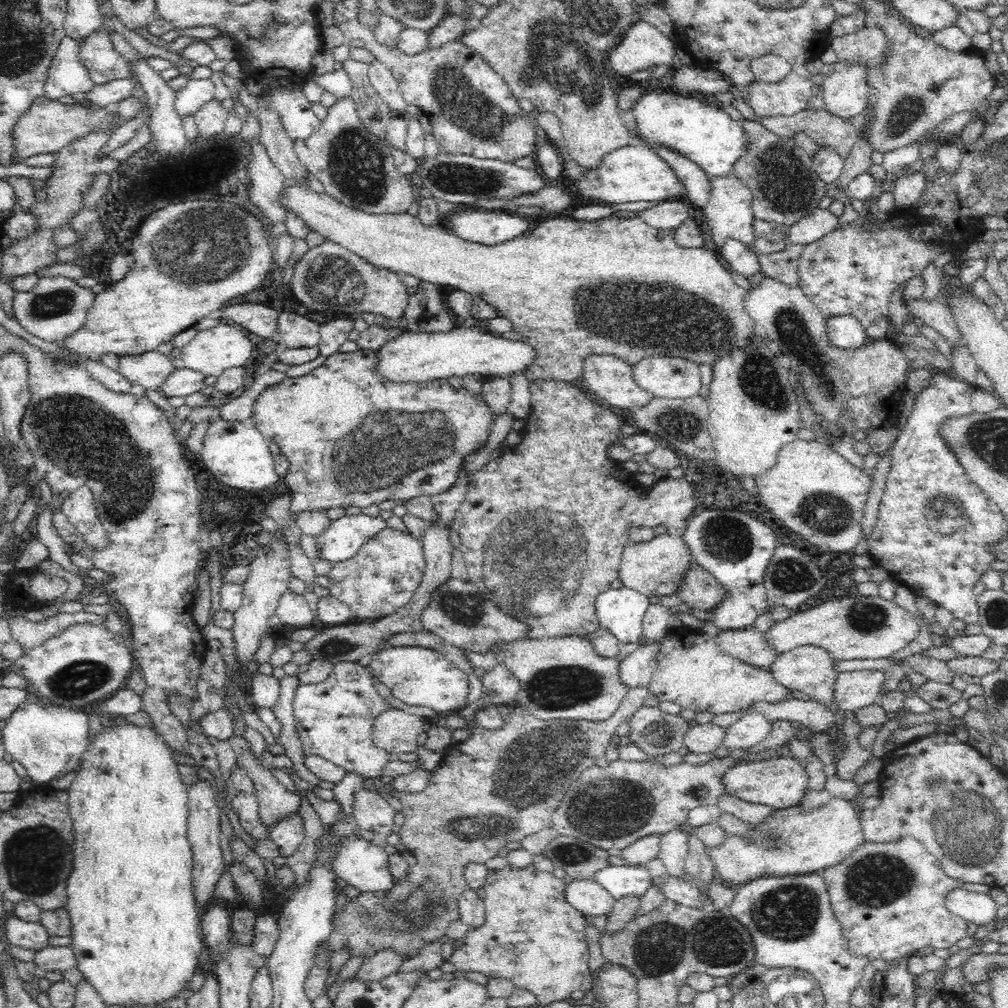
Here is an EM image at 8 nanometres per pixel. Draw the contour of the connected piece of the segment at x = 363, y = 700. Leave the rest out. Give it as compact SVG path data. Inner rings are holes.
M360 662L333 664L330 676L320 684L301 684L295 692L293 715L303 754L322 756L347 772L373 780L383 776L390 756L372 743L373 718L388 709L376 691L370 672Z

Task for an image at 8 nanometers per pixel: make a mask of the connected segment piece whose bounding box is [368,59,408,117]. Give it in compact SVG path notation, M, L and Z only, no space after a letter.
M374 59L368 65L369 81L379 94L380 98L387 104L390 114L401 116L408 109L407 102L403 100L398 81L389 72L384 62Z

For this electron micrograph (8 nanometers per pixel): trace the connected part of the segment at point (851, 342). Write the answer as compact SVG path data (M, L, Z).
M833 316L826 322L832 345L841 349L857 349L868 341L866 328L853 316Z

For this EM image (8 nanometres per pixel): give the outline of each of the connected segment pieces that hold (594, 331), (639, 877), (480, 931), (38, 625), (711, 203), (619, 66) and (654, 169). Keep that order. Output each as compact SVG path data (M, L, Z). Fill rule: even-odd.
M294 183L294 185L280 191L279 203L286 210L297 214L312 231L319 232L328 241L350 249L354 254L364 258L377 268L390 270L402 276L410 275L420 279L420 281L426 281L436 286L451 286L466 293L477 294L482 300L496 309L498 317L510 320L512 331L524 336L524 343L534 347L535 359L527 366L527 371L523 372L532 381L556 379L567 383L578 383L583 373L583 362L591 354L614 355L631 365L650 355L682 357L685 360L694 361L698 366L701 364L713 365L714 361L717 361L722 355L750 344L752 338L756 338L756 335L761 333L761 328L754 323L752 317L748 316L744 309L744 298L746 298L748 290L735 284L732 273L728 272L722 266L722 263L718 261L718 258L714 255L714 249L681 247L675 241L675 229L650 227L638 216L625 218L612 214L612 216L602 218L602 220L582 222L582 220L572 220L572 218L554 218L554 214L552 214L552 220L548 220L548 216L546 216L545 222L545 217L542 218L542 224L536 226L534 230L532 229L532 232L526 232L494 246L484 246L477 242L468 242L446 228L426 226L421 223L417 216L410 215L407 212L400 214L370 214L356 208L351 209L326 192L318 193L310 187L306 187L306 185L298 185L298 183ZM640 286L644 286L644 292L648 292L648 294L636 294L634 290L640 288Z
M608 865L598 870L592 880L617 901L626 896L642 898L652 887L650 878L652 876L646 867Z
M530 864L526 868L506 866L490 870L486 884L478 895L484 901L485 921L482 926L470 928L465 936L453 942L450 961L457 970L480 972L489 979L503 978L512 981L516 987L535 994L539 1006L558 1001L591 1004L591 974L589 967L589 942L584 932L585 916L572 908L566 900L568 881L556 872L544 872Z
M86 611L68 614L59 612L53 616L46 617L39 622L31 622L26 618L8 618L10 619L11 635L14 640L23 646L24 650L32 650L37 646L42 646L48 638L55 637L61 630L67 626L78 623L94 623L94 625L104 625L106 616L86 613Z
M722 175L709 177L711 182L711 196L704 208L704 216L708 220L710 232L712 232L714 246L722 248L727 238L735 238L745 245L752 244L755 241L753 237L753 220L755 218L752 210L753 196L748 187L734 176Z
M637 21L622 34L617 45L606 55L610 60L612 70L619 76L628 78L632 73L646 71L648 68L668 70L675 65L675 54L678 44L670 40L663 30L648 24L646 21Z
M633 143L628 146L618 147L618 150L610 151L602 157L599 167L585 169L584 175L575 180L578 194L584 198L590 198L593 204L624 204L624 202L662 202L676 201L685 195L685 188L676 178L670 165L654 151L644 144Z

